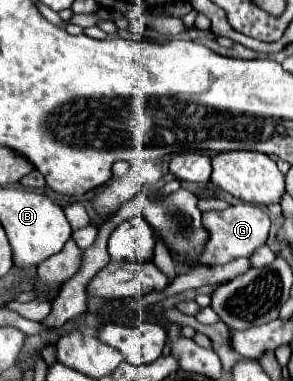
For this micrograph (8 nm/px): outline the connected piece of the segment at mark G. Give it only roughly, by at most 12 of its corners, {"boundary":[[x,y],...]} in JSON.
{"boundary":[[256,204],[202,212],[208,244],[198,264],[248,258],[268,238]]}

